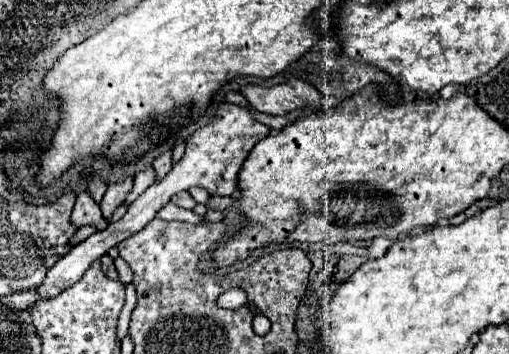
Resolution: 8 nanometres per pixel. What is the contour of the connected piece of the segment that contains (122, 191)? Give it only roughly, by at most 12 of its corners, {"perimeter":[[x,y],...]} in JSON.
{"perimeter":[[133,178],[107,188],[99,204],[105,220],[123,204],[133,188]]}

